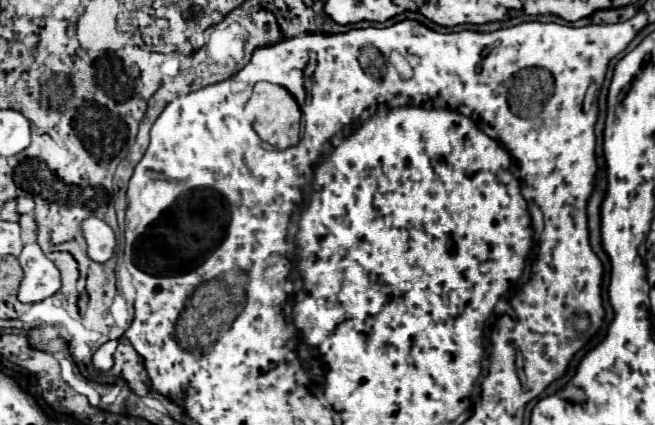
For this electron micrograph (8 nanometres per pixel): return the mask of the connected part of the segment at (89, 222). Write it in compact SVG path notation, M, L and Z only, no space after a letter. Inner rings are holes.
M87 218L81 222L81 234L87 242L87 254L95 262L107 262L115 250L113 230L99 218Z

